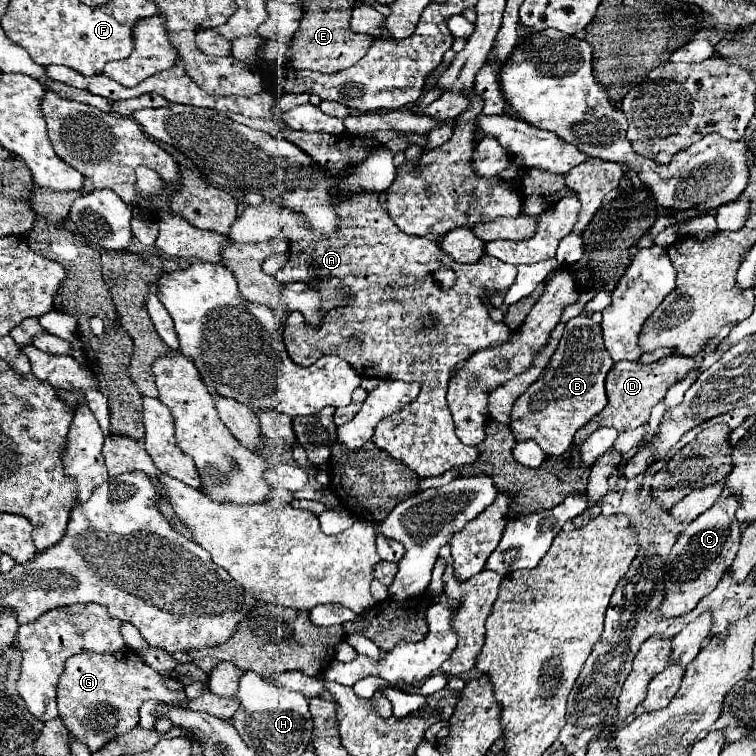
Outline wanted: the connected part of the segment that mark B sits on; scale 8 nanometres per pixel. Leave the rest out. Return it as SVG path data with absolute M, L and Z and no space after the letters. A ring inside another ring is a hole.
M589 316L569 320L545 374L515 400L509 424L513 436L517 440L535 440L549 456L567 452L575 432L605 408L605 376L611 366L613 360L603 346L601 326Z

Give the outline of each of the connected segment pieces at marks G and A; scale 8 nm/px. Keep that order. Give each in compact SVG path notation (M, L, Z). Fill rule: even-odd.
M123 648L117 654L89 654L89 652L83 652L83 654L71 656L65 662L65 670L63 670L63 674L59 678L59 684L57 684L59 718L65 722L65 728L79 742L85 742L85 746L89 746L91 752L101 750L101 746L111 742L111 738L117 738L117 736L133 730L133 726L139 724L139 708L147 700L185 702L187 696L185 696L185 692L167 690L165 684L161 682L161 676L155 670L151 670L149 666L145 666L143 660L129 648Z
M357 194L347 200L341 200L337 212L341 216L339 230L323 238L321 234L307 232L307 228L301 224L295 212L285 210L277 200L265 198L261 206L247 206L229 232L229 238L241 244L258 243L275 236L287 238L291 244L289 260L275 274L277 282L305 282L311 290L317 290L321 294L323 322L315 330L311 330L311 326L305 322L303 316L289 316L285 320L283 340L289 358L299 366L311 366L321 354L335 354L347 360L359 376L419 382L421 384L419 397L407 408L385 418L385 422L381 422L381 426L375 428L373 442L389 454L391 450L395 450L393 458L405 462L413 472L419 474L419 478L439 476L461 464L475 462L479 450L475 446L463 446L455 436L455 426L445 400L447 384L453 368L459 362L467 360L481 348L493 348L499 346L499 342L507 342L511 338L511 330L503 322L493 322L489 318L485 300L491 294L509 290L509 286L515 280L517 266L499 262L497 258L487 254L483 254L481 260L477 260L475 264L453 262L445 252L437 248L435 242L401 232L389 218L387 210L381 208L377 194ZM443 266L449 266L455 272L453 288L443 288L441 282L437 282L433 276L435 270ZM341 288L347 290L347 296L339 298L337 292ZM431 316L437 316L437 324L425 326L425 320L429 320Z

